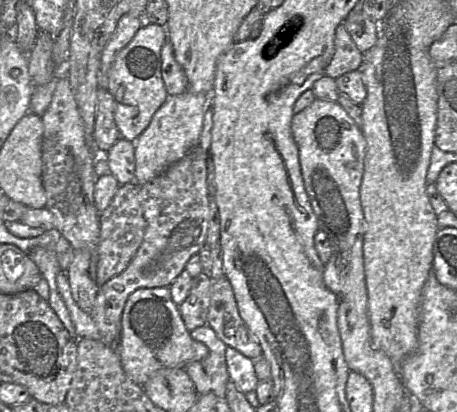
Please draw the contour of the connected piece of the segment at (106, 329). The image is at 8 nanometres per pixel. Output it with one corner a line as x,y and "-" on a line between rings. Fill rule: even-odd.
197,145
162,174
140,186
146,220
143,241
127,268
99,287
90,312
101,340
106,344
118,344
123,308
133,291
144,287
169,287
185,269
190,257
206,246
210,203
207,157
208,153

